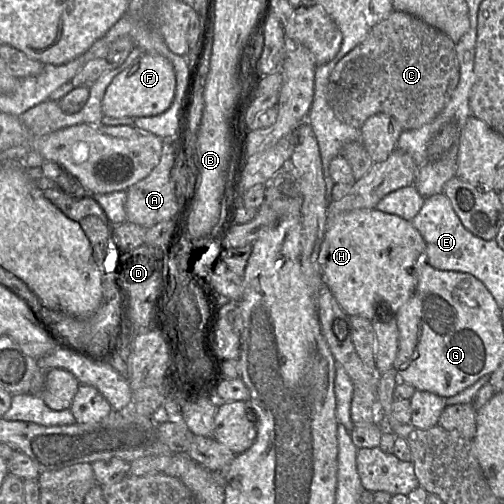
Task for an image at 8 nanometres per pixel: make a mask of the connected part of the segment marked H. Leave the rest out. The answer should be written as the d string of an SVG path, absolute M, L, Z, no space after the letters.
M330 207L328 210L328 218L325 225L325 233L320 246L318 254L318 264L320 267L320 274L323 283L330 289L333 296L337 300L340 307L351 317L358 316L365 318L369 321L373 321L375 318L375 312L377 306L382 303L388 307L386 314L390 311L394 311L393 315L411 298L416 286L417 286L417 276L415 272L415 265L417 261L420 261L421 256L425 255L426 243L419 233L419 231L413 226L411 221L407 221L399 216L381 212L374 209L357 209L352 210L351 215L330 215Z

